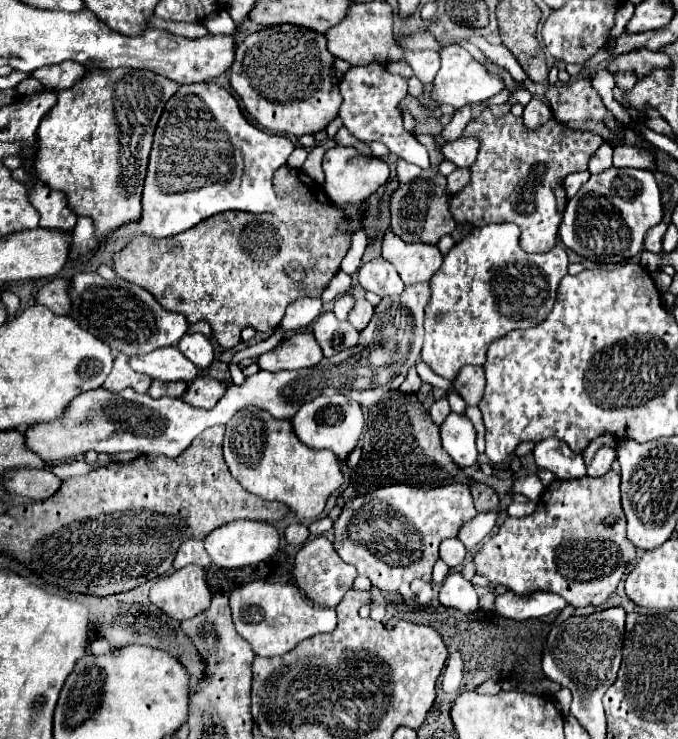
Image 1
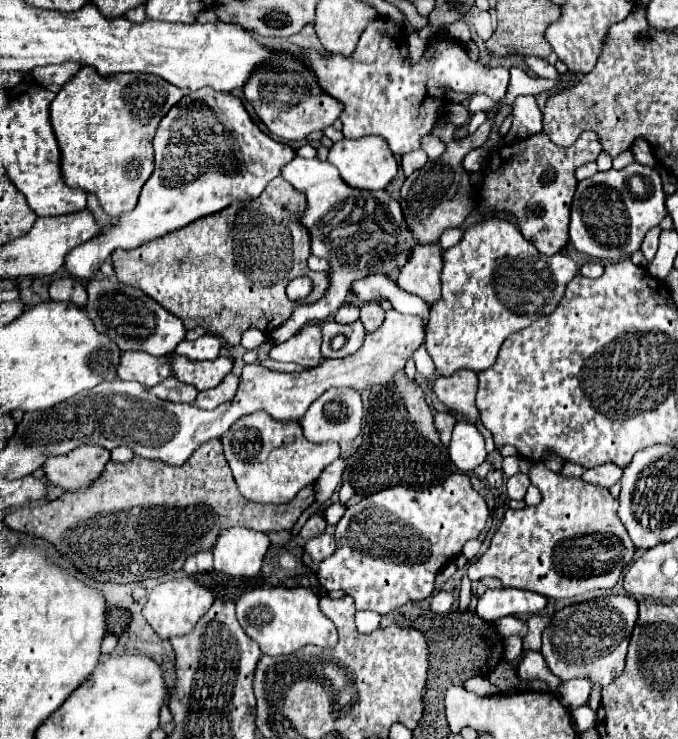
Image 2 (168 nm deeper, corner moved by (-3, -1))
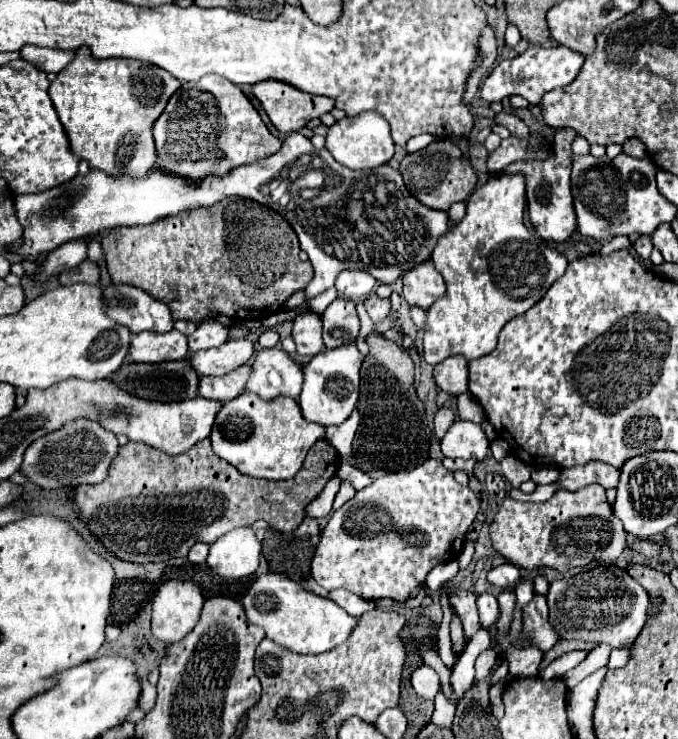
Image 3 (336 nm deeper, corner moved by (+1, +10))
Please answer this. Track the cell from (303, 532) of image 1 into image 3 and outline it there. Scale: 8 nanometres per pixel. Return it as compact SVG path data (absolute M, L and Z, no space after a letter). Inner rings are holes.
M334 476L334 478L326 484L326 488L320 492L320 496L318 496L314 502L308 504L306 514L312 516L312 518L324 518L324 516L328 516L328 514L332 512L332 502L334 502L334 496L336 496L338 488L340 488L340 478Z

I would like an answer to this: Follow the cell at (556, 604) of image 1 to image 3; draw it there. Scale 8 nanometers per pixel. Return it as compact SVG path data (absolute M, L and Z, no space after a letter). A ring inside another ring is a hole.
M504 562L504 564L500 564L500 566L494 566L494 568L488 572L488 580L490 580L494 586L502 588L502 590L512 590L520 576L522 576L520 570L518 570L514 564L508 564L508 562Z

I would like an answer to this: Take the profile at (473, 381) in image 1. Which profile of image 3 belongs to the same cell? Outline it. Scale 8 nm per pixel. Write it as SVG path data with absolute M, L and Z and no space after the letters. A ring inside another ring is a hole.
M450 356L434 366L434 382L440 390L450 394L468 392L468 362L464 356Z

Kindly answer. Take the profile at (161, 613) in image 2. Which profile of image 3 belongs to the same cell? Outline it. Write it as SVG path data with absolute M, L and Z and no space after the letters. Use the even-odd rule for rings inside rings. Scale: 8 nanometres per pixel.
M164 582L152 600L154 638L174 644L182 640L200 620L204 596L194 582Z

